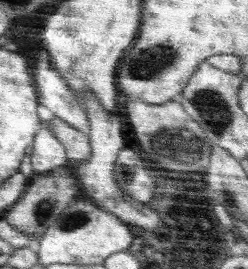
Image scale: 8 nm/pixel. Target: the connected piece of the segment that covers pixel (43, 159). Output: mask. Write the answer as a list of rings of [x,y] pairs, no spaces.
[[[43,126],[31,145],[31,164],[35,174],[64,166],[68,160],[63,144],[53,136],[53,130]]]

